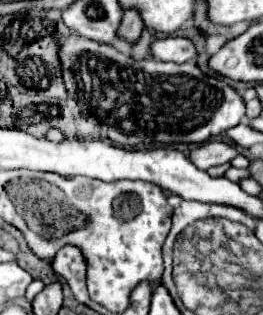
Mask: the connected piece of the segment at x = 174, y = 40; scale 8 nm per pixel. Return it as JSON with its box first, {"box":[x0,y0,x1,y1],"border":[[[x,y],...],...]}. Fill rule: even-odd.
{"box":[152,37,198,63],"border":[[[166,37],[152,43],[152,57],[158,61],[174,61],[174,63],[186,63],[196,61],[198,51],[196,45],[186,37]]]}

